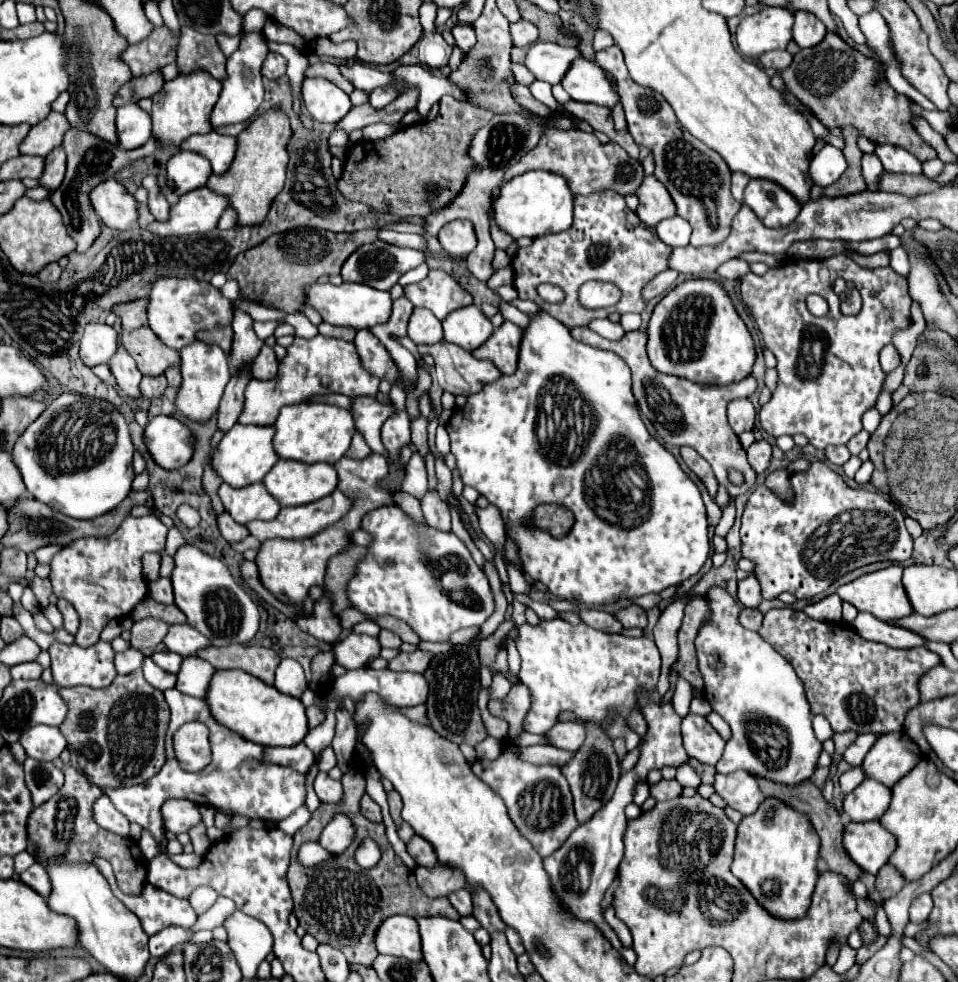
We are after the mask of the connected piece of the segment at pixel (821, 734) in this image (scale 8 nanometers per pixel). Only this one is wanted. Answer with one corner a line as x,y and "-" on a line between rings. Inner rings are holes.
814,715
814,717
812,717
812,725
814,725
814,733
816,733
818,741
822,741
822,743
824,743
826,739
832,739
834,731
832,731
830,723
828,723
822,715

